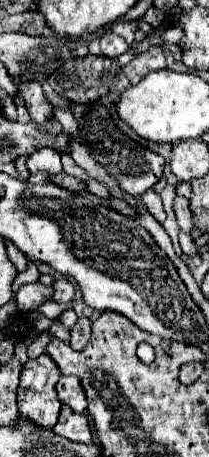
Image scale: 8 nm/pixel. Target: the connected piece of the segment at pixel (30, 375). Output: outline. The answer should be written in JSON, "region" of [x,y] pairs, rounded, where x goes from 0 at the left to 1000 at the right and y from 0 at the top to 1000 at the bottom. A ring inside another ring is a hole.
{"region":[[[225,772],[110,799],[100,838],[81,847],[81,886],[110,912],[196,934],[254,934],[273,926],[292,877],[263,842],[282,821],[273,794]]]}

